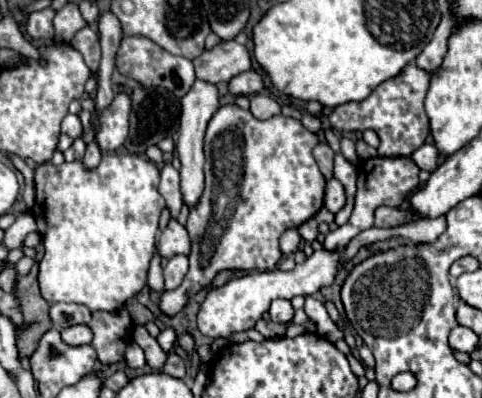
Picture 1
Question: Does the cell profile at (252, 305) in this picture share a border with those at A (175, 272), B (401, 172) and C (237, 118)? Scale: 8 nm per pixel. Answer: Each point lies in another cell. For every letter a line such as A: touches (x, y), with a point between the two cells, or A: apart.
A: apart
B: touches (331, 251)
C: touches (257, 270)

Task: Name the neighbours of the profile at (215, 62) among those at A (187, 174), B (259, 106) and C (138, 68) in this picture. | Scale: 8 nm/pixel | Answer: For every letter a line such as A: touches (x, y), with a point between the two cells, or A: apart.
A: touches (205, 81)
B: apart
C: touches (194, 69)

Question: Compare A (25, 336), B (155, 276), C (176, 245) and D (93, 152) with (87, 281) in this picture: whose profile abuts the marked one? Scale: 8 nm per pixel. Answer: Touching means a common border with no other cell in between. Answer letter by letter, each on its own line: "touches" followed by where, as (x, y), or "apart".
A: touches (37, 275)
B: touches (149, 266)
C: touches (156, 240)
D: touches (91, 169)

